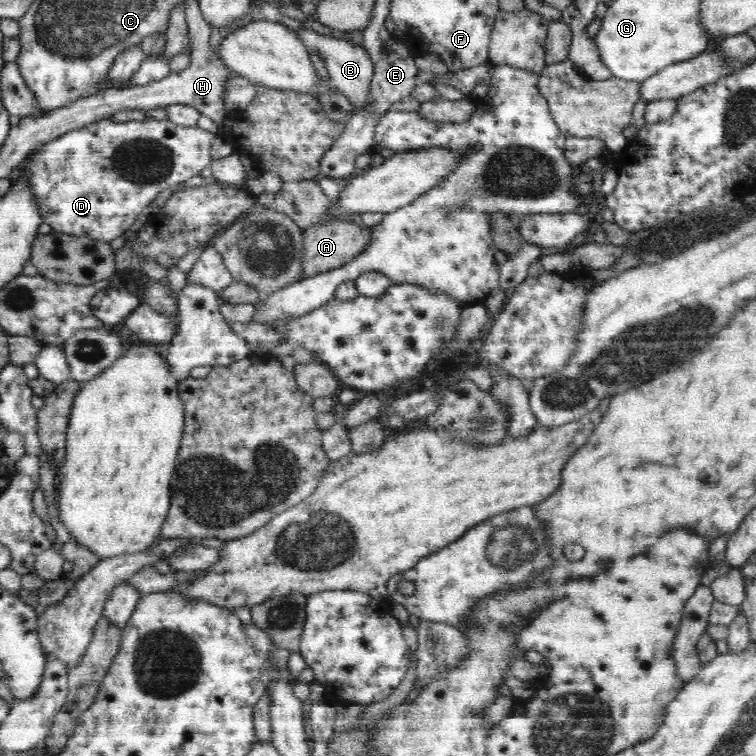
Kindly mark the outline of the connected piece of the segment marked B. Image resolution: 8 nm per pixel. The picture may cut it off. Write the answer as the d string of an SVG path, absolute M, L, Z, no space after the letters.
M311 29L294 31L306 45L308 51L316 51L324 57L330 81L348 100L356 106L356 110L365 110L370 104L370 82L374 74L371 56L363 47L352 45L344 39L336 39L327 35L320 35Z

